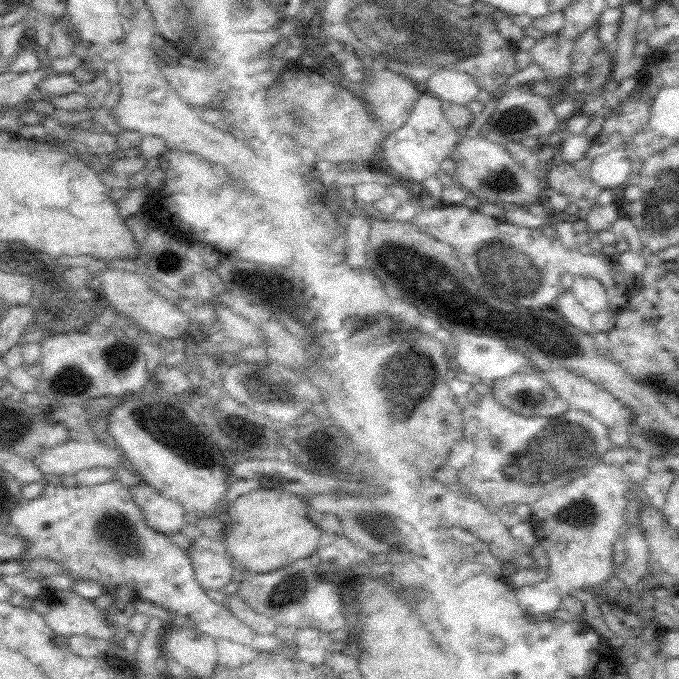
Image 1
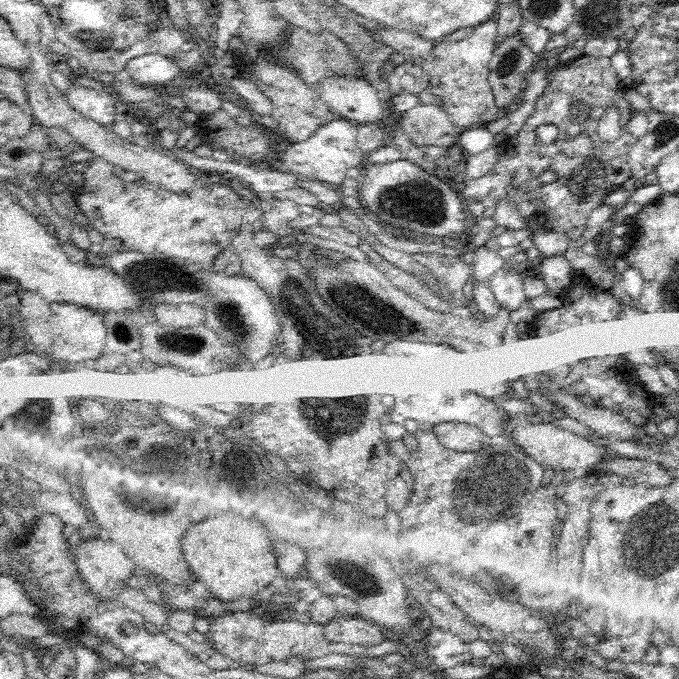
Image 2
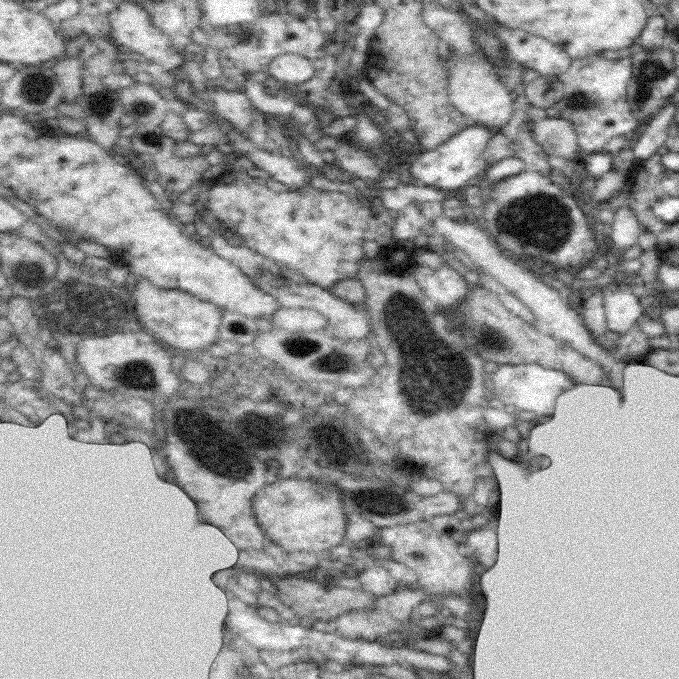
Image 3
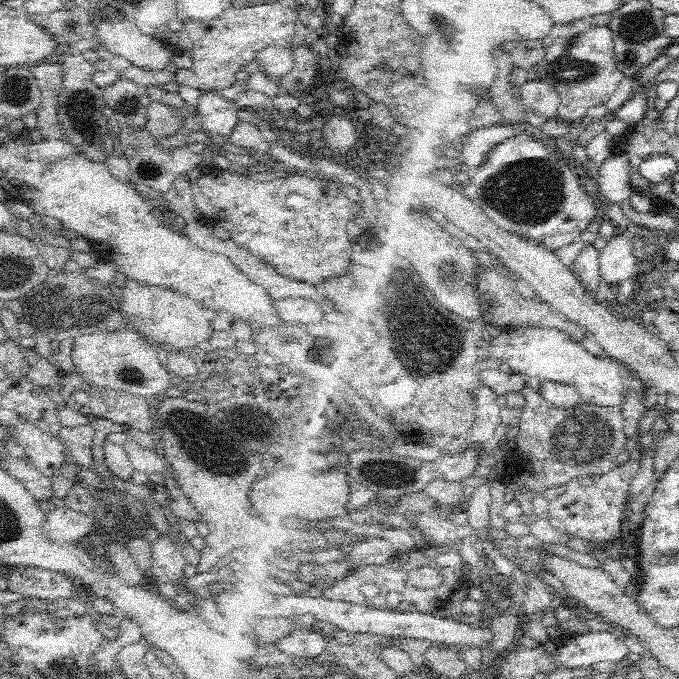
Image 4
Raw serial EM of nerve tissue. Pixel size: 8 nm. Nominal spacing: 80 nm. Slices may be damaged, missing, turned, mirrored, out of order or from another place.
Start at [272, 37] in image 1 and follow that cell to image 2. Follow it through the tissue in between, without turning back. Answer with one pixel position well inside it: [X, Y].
[154, 70]

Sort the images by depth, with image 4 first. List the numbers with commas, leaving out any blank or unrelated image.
4, 3, 2, 1

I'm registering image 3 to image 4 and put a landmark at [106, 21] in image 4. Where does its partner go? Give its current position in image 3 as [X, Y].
[130, 27]

